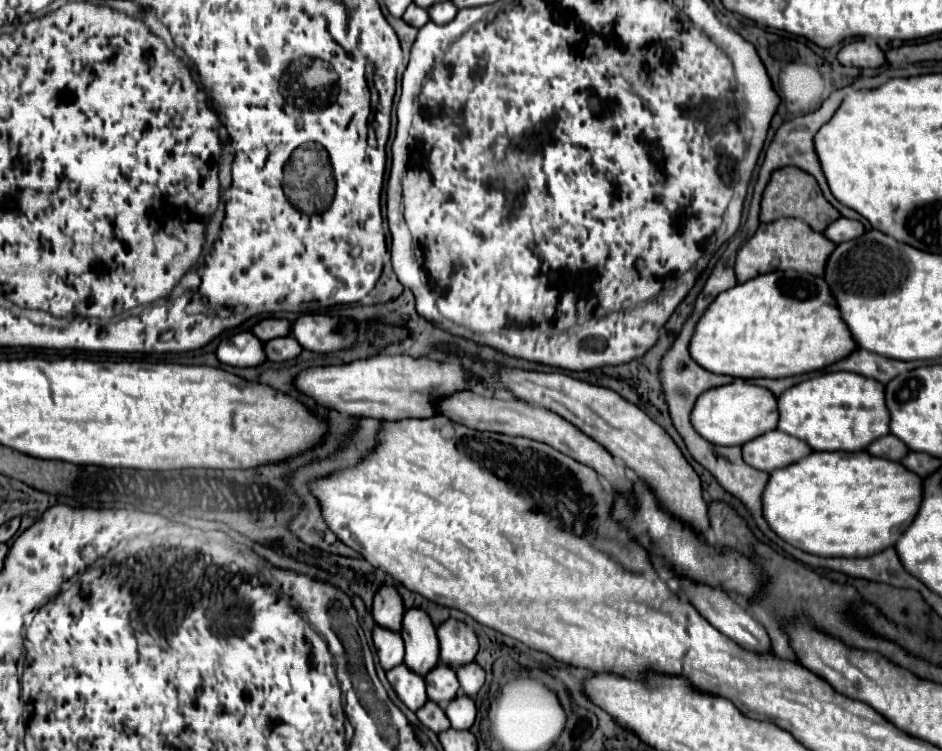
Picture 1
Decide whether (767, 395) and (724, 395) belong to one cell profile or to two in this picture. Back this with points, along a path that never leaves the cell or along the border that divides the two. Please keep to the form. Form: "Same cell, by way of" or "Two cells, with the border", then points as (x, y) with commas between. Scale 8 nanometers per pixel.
Same cell, by way of (735, 404)

